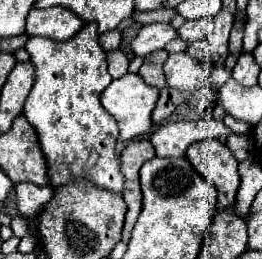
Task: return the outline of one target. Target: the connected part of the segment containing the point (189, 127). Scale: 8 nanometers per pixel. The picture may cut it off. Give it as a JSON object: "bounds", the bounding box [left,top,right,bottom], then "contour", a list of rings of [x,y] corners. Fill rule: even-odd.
{"bounds":[151,118,229,158],"contour":[[[201,118],[201,120],[167,120],[151,134],[151,144],[157,156],[163,158],[177,158],[187,152],[193,142],[203,138],[227,138],[229,128],[215,118]]]}

